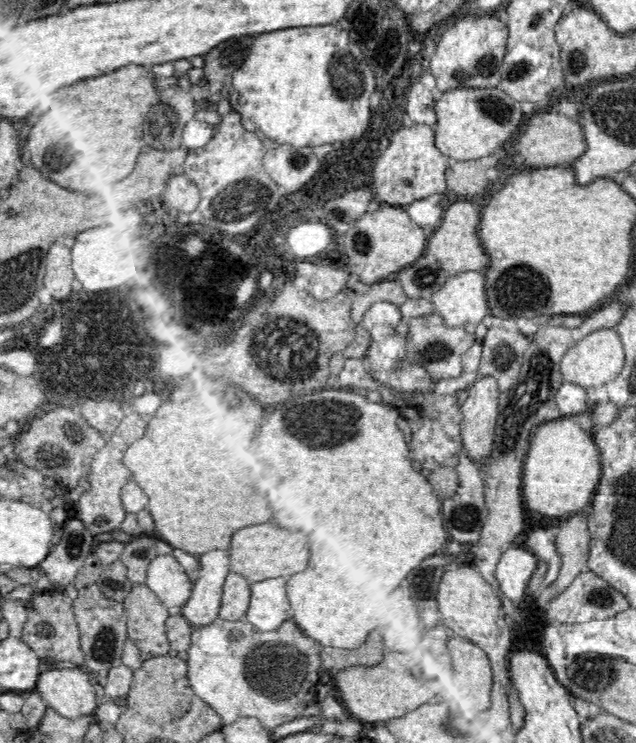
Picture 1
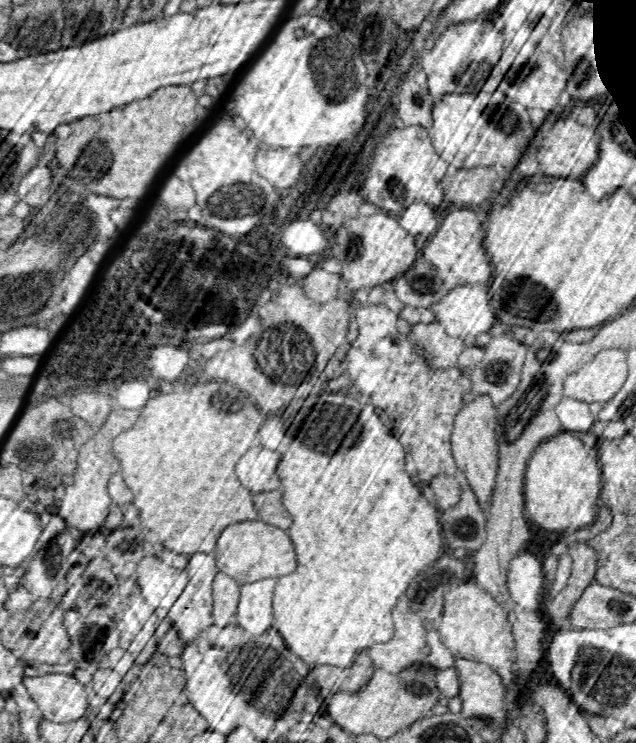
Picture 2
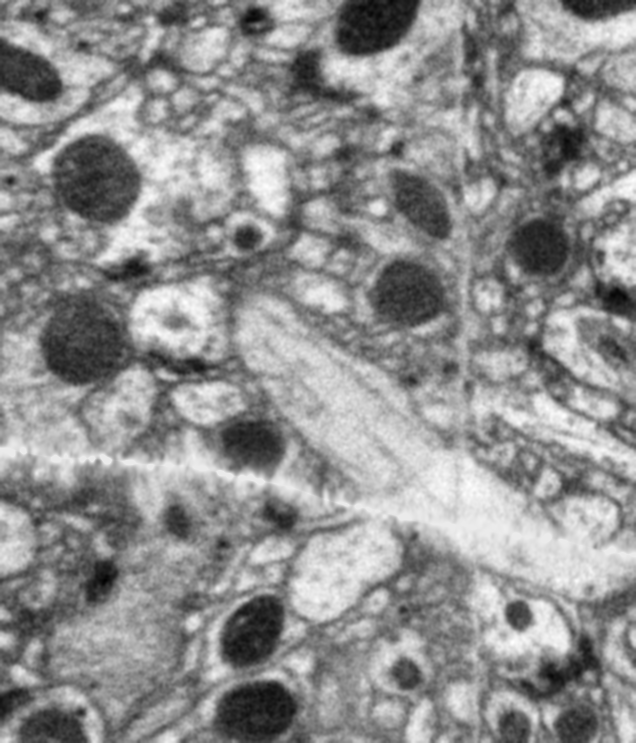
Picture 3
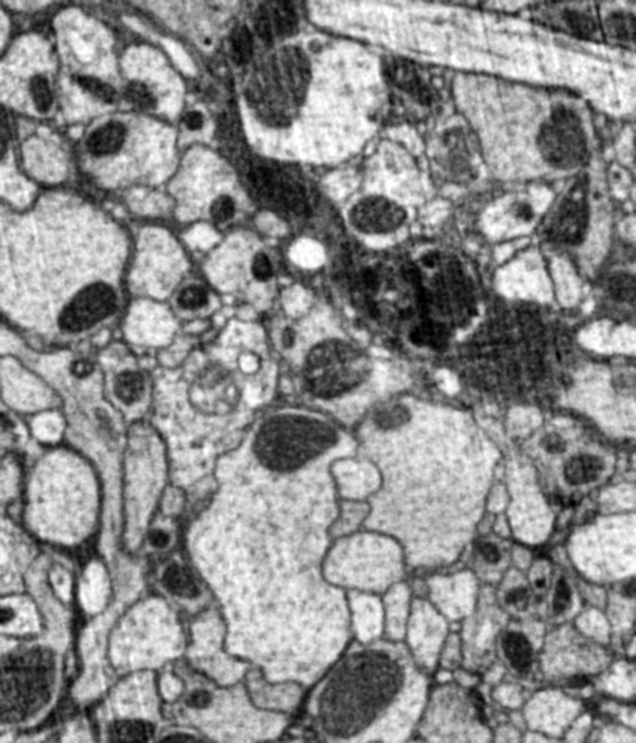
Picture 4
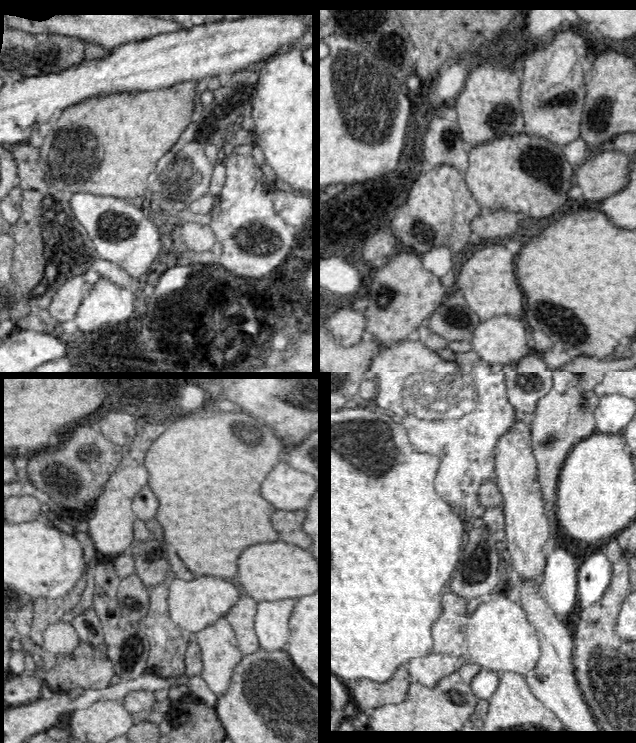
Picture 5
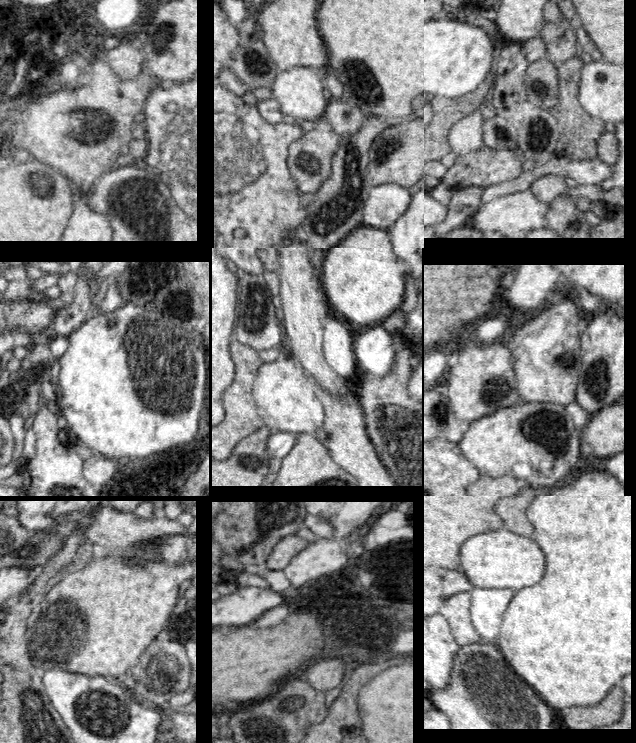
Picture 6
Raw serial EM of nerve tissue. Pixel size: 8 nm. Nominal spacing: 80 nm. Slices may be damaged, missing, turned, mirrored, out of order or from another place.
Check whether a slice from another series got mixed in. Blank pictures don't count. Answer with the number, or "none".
3

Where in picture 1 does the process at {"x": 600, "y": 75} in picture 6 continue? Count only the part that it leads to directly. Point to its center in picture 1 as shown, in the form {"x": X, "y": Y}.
{"x": 166, "y": 578}

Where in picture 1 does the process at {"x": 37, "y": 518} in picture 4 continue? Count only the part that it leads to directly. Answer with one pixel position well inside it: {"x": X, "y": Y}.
{"x": 562, "y": 468}

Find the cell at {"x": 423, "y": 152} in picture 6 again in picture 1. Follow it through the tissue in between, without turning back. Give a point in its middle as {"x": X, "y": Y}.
{"x": 599, "y": 359}

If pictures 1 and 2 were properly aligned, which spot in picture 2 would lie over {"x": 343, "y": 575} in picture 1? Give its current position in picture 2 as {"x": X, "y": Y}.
{"x": 318, "y": 576}

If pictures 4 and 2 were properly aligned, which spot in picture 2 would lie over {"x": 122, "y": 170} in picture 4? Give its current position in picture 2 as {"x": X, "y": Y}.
{"x": 502, "y": 163}

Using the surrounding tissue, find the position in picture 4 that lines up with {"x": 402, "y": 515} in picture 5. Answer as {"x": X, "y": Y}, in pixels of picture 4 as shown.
{"x": 246, "y": 524}

